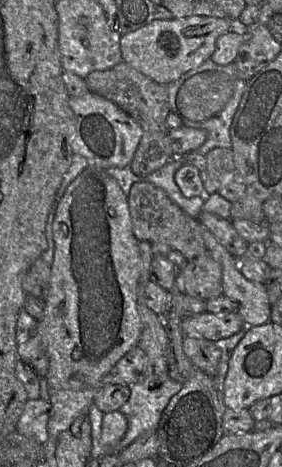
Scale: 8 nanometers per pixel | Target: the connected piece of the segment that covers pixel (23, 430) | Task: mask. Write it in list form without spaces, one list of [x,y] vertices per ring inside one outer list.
[[[41,398],[29,399],[16,425],[16,431],[44,445],[48,437],[48,421],[51,409],[51,404]]]

